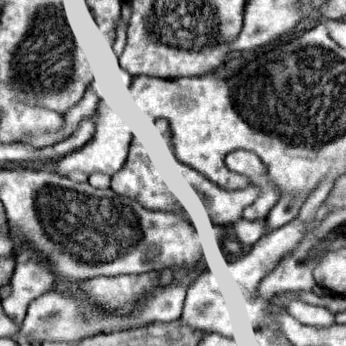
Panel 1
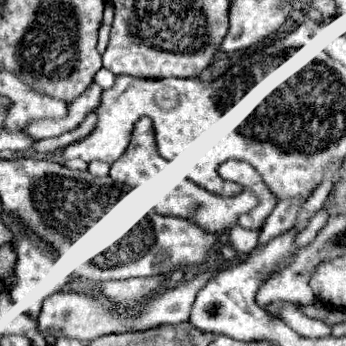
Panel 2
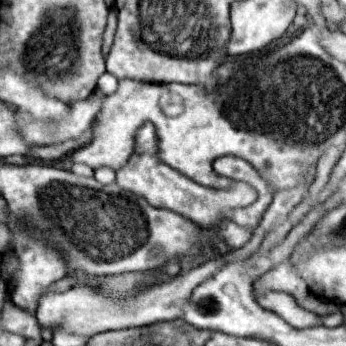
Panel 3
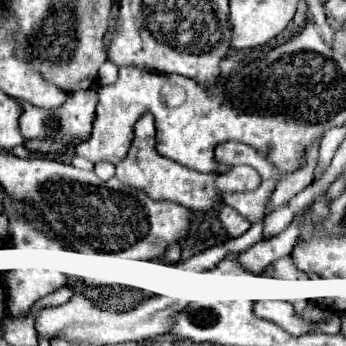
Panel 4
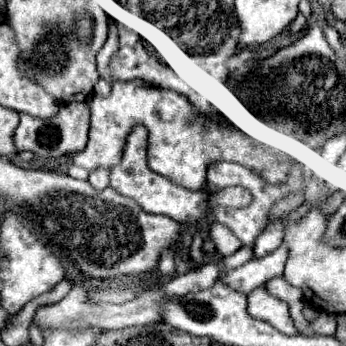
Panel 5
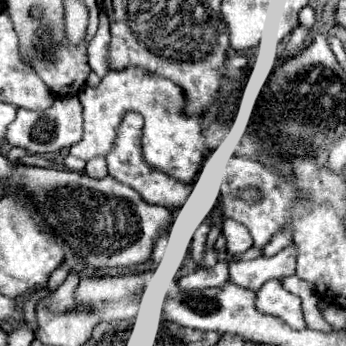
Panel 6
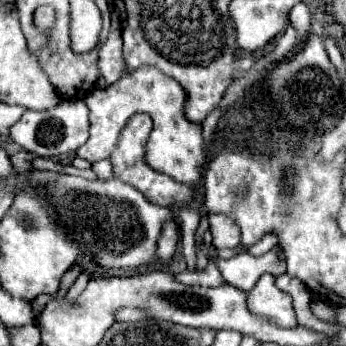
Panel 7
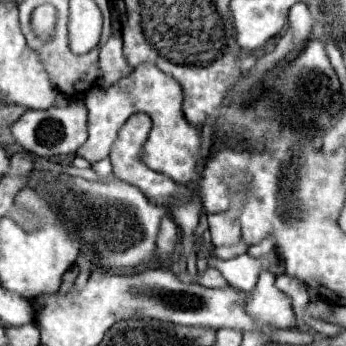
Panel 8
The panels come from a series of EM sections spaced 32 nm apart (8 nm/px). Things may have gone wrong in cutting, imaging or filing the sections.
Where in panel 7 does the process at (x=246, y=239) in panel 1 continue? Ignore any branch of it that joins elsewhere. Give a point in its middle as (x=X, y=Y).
(x=225, y=231)

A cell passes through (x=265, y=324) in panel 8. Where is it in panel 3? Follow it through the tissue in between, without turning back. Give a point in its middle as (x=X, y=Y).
(x=283, y=304)

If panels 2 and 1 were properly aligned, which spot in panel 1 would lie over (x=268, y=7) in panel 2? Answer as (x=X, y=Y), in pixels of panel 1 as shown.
(x=284, y=5)

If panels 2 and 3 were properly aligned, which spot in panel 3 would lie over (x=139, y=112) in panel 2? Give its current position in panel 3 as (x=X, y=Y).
(x=144, y=118)

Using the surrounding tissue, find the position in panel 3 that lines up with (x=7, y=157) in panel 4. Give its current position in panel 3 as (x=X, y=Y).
(x=6, y=164)

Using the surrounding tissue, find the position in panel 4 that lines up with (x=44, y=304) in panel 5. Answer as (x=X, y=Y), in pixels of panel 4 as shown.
(x=48, y=307)

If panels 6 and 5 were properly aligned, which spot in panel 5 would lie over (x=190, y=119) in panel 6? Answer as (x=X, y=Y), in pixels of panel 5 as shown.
(x=191, y=128)

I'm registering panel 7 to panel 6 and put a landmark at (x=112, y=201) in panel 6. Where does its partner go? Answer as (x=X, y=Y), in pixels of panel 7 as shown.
(x=117, y=203)

